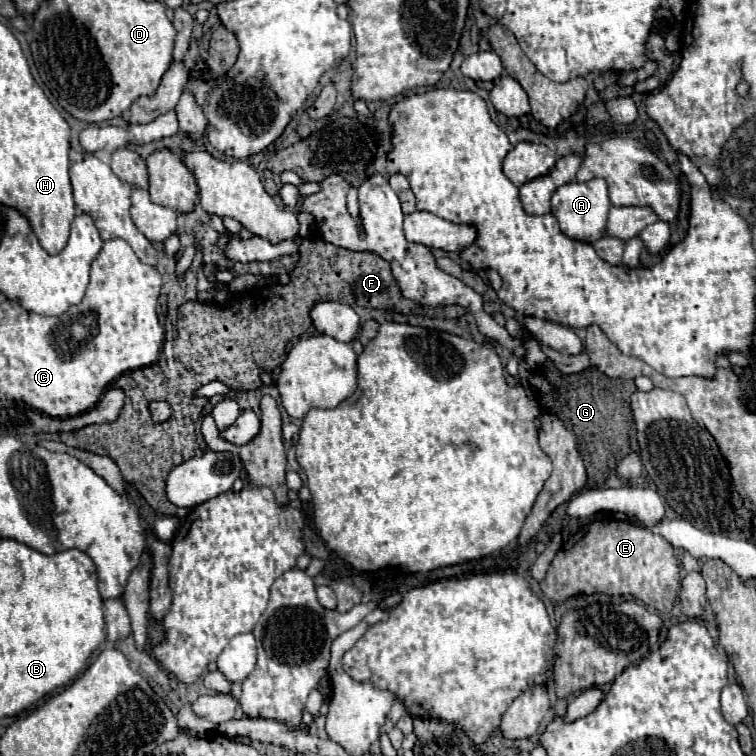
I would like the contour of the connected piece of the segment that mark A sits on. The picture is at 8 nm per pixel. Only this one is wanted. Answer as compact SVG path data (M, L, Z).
M593 178L589 182L569 182L557 188L557 192L551 198L551 212L559 220L561 230L575 240L585 240L585 242L597 242L607 234L607 216L609 216L609 192L607 192L607 182L603 178Z

